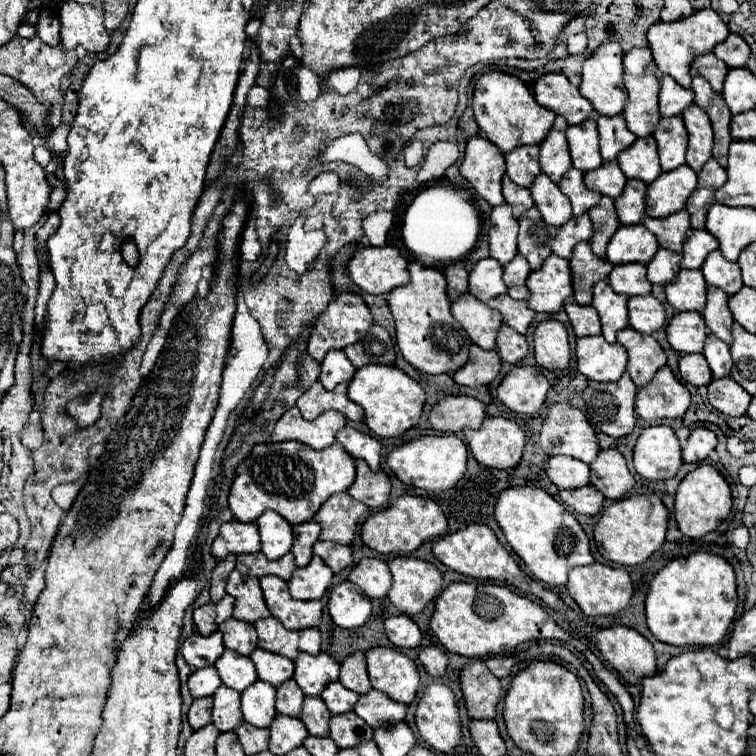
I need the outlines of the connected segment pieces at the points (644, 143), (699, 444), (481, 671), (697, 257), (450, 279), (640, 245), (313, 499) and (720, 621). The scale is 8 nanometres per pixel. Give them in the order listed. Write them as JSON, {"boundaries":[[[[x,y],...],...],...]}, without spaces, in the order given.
{"boundaries":[[[[653,137],[637,139],[633,145],[629,145],[629,149],[621,153],[621,157],[617,157],[617,163],[627,179],[641,179],[647,185],[661,175],[657,145]]],[[[705,427],[693,429],[687,445],[683,449],[683,461],[685,463],[699,463],[703,461],[713,449],[717,447],[717,435]]],[[[475,659],[463,665],[459,673],[463,701],[471,717],[495,719],[497,703],[503,695],[499,679],[487,669],[483,659]]],[[[705,229],[691,231],[691,235],[683,243],[681,267],[683,269],[701,269],[705,257],[715,249],[719,249],[719,243],[709,231],[705,231]]],[[[457,261],[457,263],[449,263],[447,269],[445,269],[445,279],[447,279],[447,297],[451,301],[455,301],[461,293],[467,291],[467,277],[469,273],[465,271],[463,263]]],[[[643,223],[621,225],[609,241],[607,259],[613,265],[649,263],[657,249],[657,237],[653,237],[653,233],[649,233],[649,229],[645,229]]],[[[301,441],[257,443],[247,459],[235,467],[235,479],[229,491],[229,509],[239,521],[255,521],[263,511],[271,509],[291,525],[299,525],[309,521],[333,493],[347,491],[353,477],[355,461],[337,443],[321,451],[315,451]]],[[[691,553],[667,563],[651,581],[645,597],[647,627],[657,641],[689,647],[723,641],[737,609],[733,567],[715,553]]]]}

